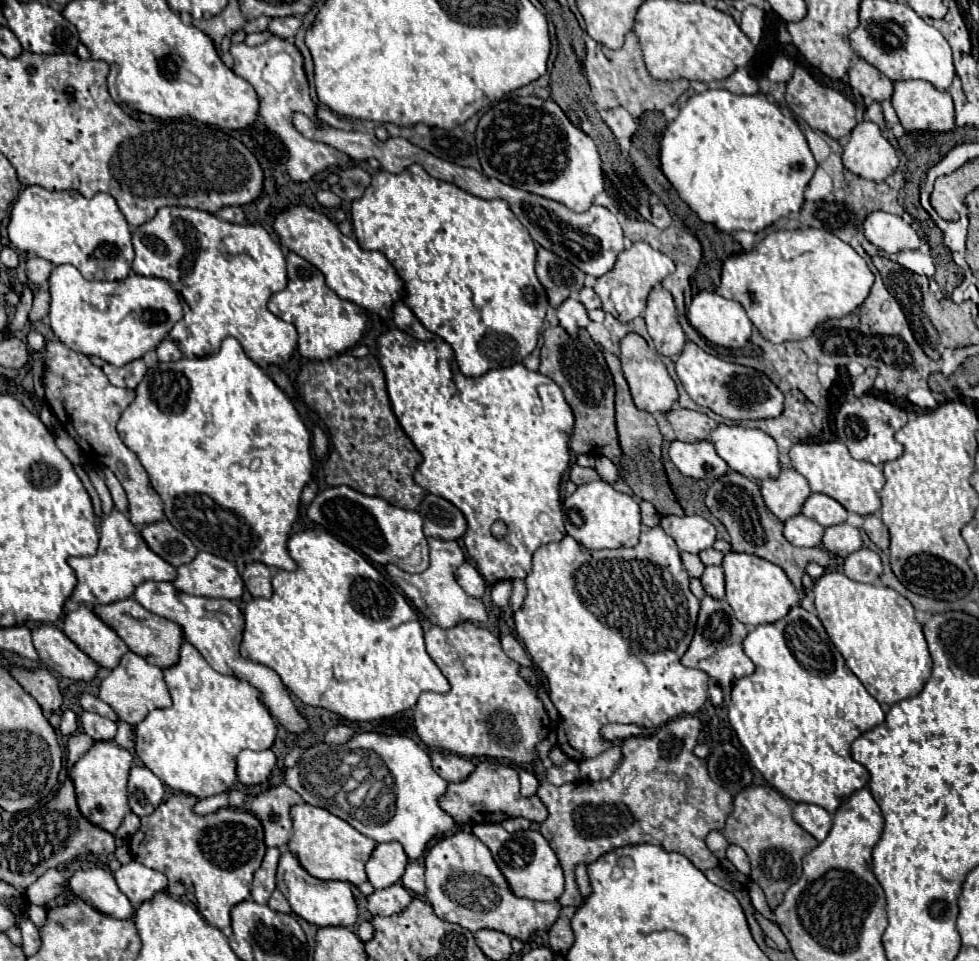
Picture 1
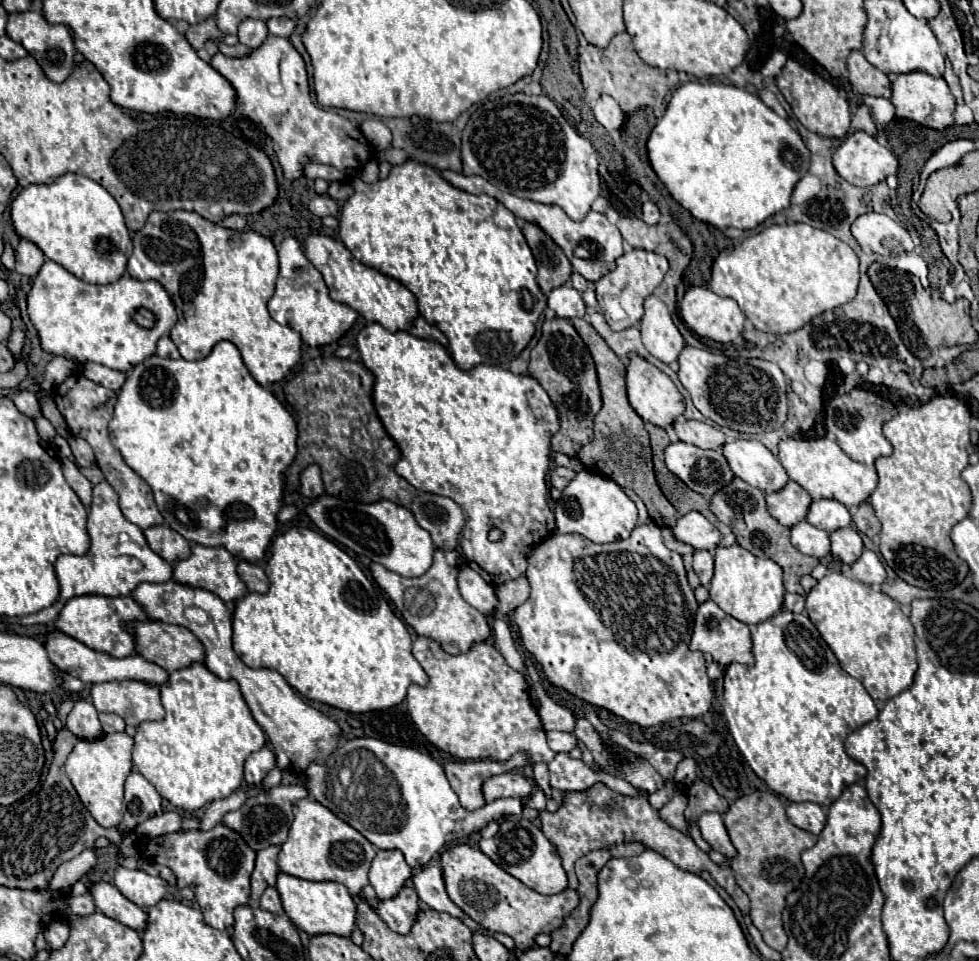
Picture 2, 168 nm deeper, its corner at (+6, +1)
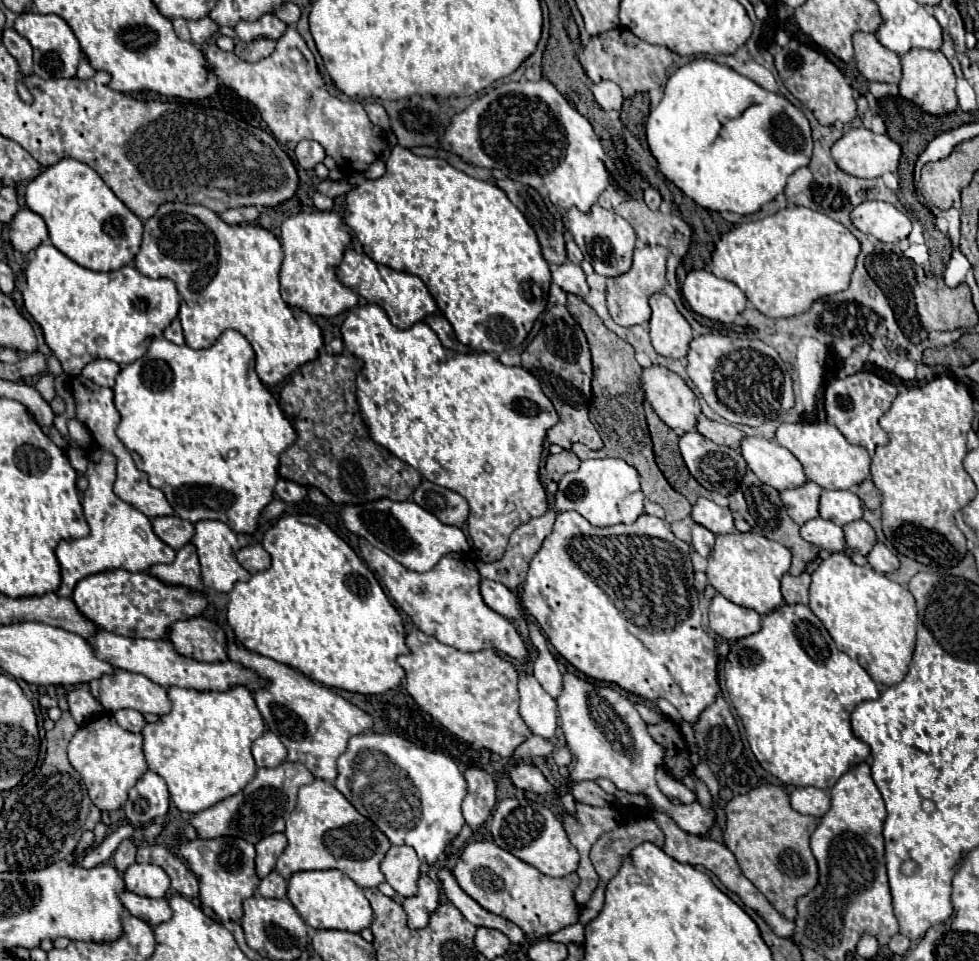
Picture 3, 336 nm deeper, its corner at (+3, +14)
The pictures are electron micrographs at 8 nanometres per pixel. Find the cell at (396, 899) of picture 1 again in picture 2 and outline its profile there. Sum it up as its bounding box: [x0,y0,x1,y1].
[377,885,421,935]

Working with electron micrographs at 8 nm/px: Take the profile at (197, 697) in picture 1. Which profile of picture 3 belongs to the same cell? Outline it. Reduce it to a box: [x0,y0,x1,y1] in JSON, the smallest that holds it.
[142,686,264,814]

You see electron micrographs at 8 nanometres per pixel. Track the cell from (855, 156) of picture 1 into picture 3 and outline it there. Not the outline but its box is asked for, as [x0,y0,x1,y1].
[832,128,900,178]

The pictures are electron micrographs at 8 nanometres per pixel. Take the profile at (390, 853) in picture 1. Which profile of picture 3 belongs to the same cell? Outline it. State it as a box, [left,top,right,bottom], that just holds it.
[382,846,420,898]

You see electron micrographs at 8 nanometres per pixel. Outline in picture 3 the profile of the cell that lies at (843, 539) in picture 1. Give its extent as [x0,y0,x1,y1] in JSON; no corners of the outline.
[844,520,876,554]

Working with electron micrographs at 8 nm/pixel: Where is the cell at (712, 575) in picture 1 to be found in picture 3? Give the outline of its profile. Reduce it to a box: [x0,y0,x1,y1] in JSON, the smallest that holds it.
[692,524,714,558]

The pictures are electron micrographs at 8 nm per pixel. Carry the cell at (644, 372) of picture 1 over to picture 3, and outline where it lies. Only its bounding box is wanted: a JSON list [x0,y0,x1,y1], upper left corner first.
[640,364,700,432]

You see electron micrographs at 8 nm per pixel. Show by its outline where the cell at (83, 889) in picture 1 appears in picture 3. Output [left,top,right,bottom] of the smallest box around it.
[118,890,172,928]

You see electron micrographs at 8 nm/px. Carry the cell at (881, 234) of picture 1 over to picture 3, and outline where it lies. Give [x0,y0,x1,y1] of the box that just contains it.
[852,202,912,242]

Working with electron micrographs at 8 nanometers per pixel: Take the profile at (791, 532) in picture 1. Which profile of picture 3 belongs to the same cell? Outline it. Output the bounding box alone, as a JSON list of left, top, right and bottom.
[800,518,844,552]

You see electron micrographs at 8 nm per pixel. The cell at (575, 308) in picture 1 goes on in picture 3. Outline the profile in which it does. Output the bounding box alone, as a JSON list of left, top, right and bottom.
[552,262,590,298]

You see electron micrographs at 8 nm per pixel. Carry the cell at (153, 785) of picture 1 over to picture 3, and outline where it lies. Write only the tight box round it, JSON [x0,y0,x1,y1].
[124,770,170,826]

